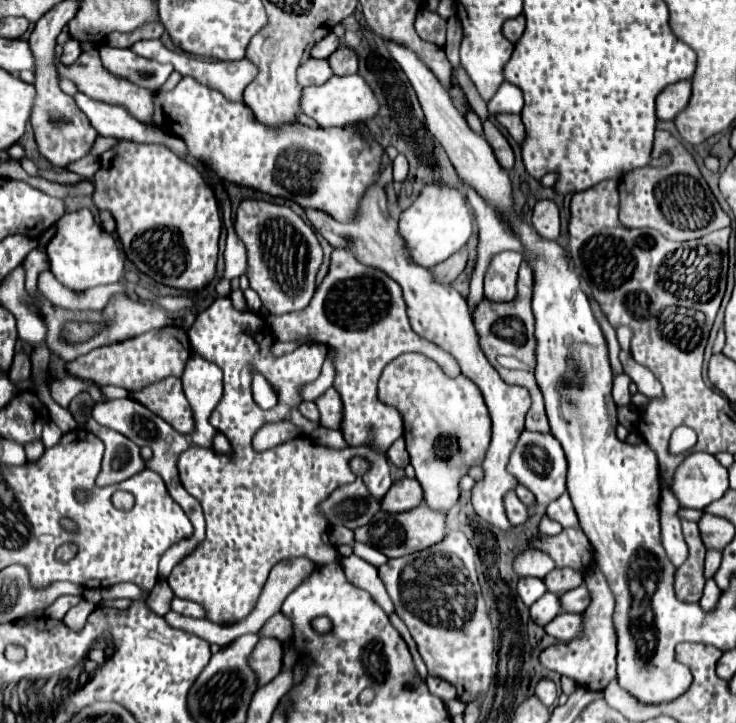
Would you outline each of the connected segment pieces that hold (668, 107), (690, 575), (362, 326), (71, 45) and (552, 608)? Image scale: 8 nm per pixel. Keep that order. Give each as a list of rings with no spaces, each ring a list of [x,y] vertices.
[[[681,80],[677,84],[669,84],[663,92],[657,94],[657,118],[673,120],[677,112],[681,112],[691,98],[691,80]]]
[[[683,520],[683,534],[689,544],[689,558],[687,562],[677,568],[675,576],[675,592],[677,598],[683,602],[697,602],[703,594],[705,578],[703,578],[703,560],[705,560],[705,546],[699,536],[699,528],[695,522]]]
[[[339,248],[331,252],[329,272],[317,286],[309,308],[285,316],[269,316],[267,324],[279,342],[321,342],[335,354],[333,366],[337,368],[337,376],[333,388],[339,392],[345,408],[341,434],[349,446],[373,444],[385,452],[403,434],[401,414],[377,398],[377,380],[383,368],[399,354],[421,352],[435,360],[447,376],[455,378],[459,374],[457,362],[447,352],[413,332],[401,286],[385,276],[385,272],[357,262],[349,250]]]
[[[71,38],[71,40],[67,40],[67,44],[63,46],[63,54],[61,54],[61,62],[63,64],[73,64],[77,58],[79,58],[79,54],[81,54],[81,46],[79,46],[79,42],[75,40],[75,38]]]
[[[545,592],[541,596],[541,600],[537,600],[531,608],[529,608],[529,616],[533,618],[535,624],[545,626],[549,624],[555,616],[559,614],[559,596],[553,592]]]

